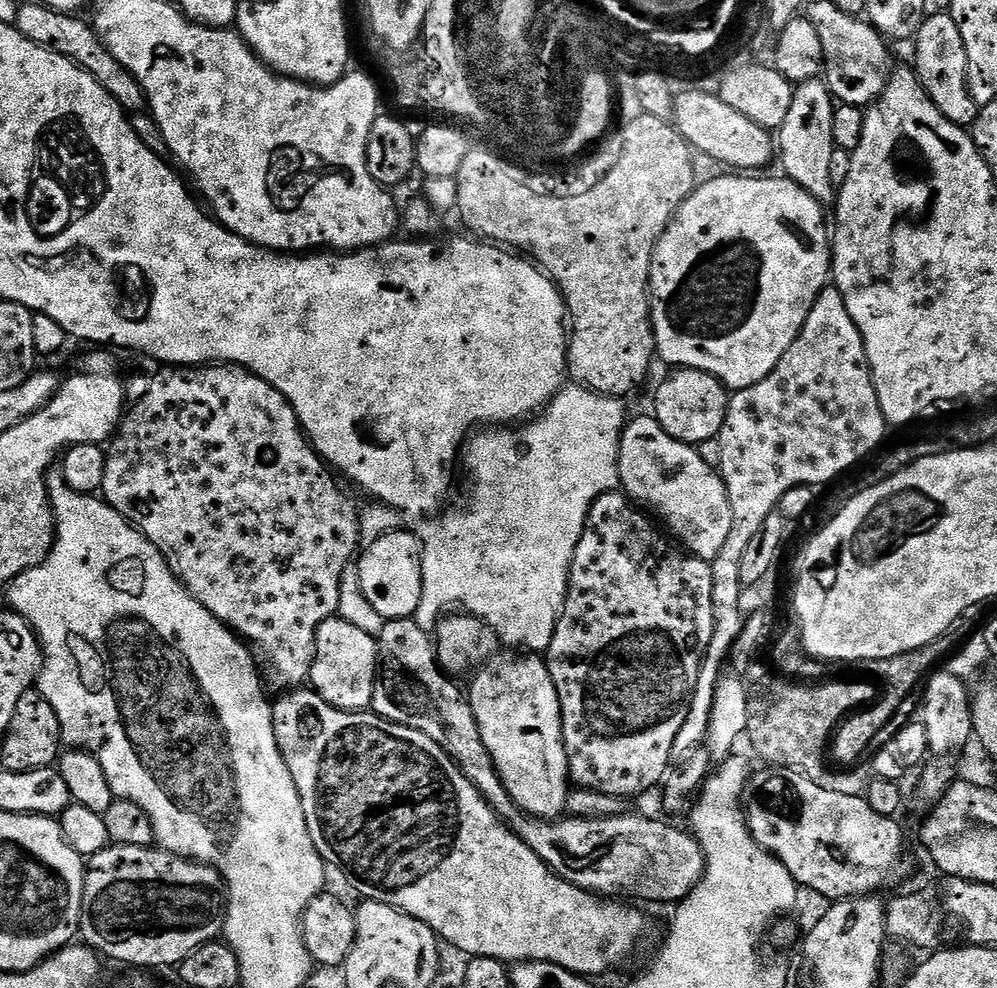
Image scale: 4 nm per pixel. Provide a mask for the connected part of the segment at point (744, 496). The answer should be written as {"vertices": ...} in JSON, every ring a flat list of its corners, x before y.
{"vertices":[[834,286,824,288,818,294,814,306,810,306,810,314,806,314,806,322,798,338,794,338,790,350,782,354,782,362,778,362,778,366,774,366,774,370,769,376,762,378,762,382,733,391,728,401,726,418,718,437,722,446,722,462,718,471,730,498,732,525,718,558,710,562,714,586,714,634,710,638,710,646,704,651,704,661,700,663,698,682,694,686,688,717,686,722,682,722,682,730,678,730,674,746,668,751,668,759,673,765,685,764,692,755,701,751,707,741,716,683,725,671,724,663,728,660,728,651,731,653,735,649,740,637,742,553,746,551,746,546,750,546,754,534,762,530,771,512,779,509,780,499,782,494,786,494,786,490,830,483,835,476,840,476,847,468,854,467,867,452,874,451,883,442,884,428,886,429,886,421,878,402,878,394,874,390,874,378,870,362,866,358,862,334,854,318,850,318,846,302,838,289]]}

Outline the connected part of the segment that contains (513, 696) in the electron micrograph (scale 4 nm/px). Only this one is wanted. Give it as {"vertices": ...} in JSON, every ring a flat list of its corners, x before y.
{"vertices":[[504,650,501,656,492,656,480,668,472,680,472,689,466,696,478,724,482,742,494,762,497,774,502,778,510,798,517,804,525,817,537,820,555,820,565,815,570,791,568,759,564,749,564,735,560,721,558,690,550,678,547,663,536,654,511,656]]}

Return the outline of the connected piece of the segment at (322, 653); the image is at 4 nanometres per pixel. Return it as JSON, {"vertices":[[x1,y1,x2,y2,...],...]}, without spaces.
{"vertices":[[341,618,327,620,322,622,322,626,318,626,316,657,312,663,310,684,327,704,340,712,362,712,371,709,377,667,377,637]]}

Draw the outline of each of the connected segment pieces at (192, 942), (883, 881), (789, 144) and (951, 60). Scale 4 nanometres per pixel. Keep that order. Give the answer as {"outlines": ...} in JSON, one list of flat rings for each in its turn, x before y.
{"outlines":[[[112,844,102,849,98,854,87,857,84,873,84,913,80,916,79,935,84,936,83,943,95,950,101,957,109,956,120,964,133,964,136,968,172,968,175,969,198,946,213,943,223,933,224,918,228,914,226,899,226,885,220,873,210,864,199,864,197,860,186,860,182,856,175,856,173,852,165,852,159,846,143,848,142,846,118,846]],[[765,767,763,771,753,771,748,785,744,788,744,820,748,823,748,832,752,835,752,840,769,852,770,855,776,856,782,862,782,866,786,866,786,870,790,870,790,874,796,879,797,885,801,889,809,888,810,891,817,892,820,896,825,896,828,902,835,902,848,900,852,896,871,896,883,893,883,888,896,888,911,874,912,868,908,865,907,854,904,853,904,832,900,829,899,823,901,821,899,819,883,816,882,814,874,814,874,810,870,810,868,801,863,795,851,796,848,792,835,792,832,788,823,788,822,785,816,784,820,782,817,782,813,777,803,776,794,770]],[[823,79,807,80,793,87,790,111,786,114,786,122,782,122,782,126,778,129,778,164,780,160,781,166,784,167,783,175,798,186,802,186,806,194,810,194,825,206,831,205,838,195,837,189,833,188,830,182,830,157,837,149,834,142,835,113,834,97]],[[947,11,925,15,916,31,916,64,914,71,920,79,920,85,926,90,930,102,942,110,950,122,959,128,967,129,975,124,978,115,978,106,974,98,970,98,968,89,968,63,966,62,966,42,962,42,962,33,958,30,958,22]]]}

